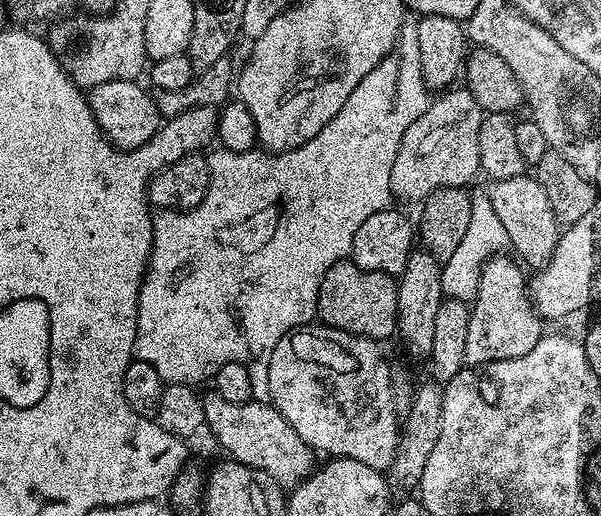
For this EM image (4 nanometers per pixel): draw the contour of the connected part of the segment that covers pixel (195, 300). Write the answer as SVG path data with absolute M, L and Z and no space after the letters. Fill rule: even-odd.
M408 43L404 53L398 54L397 57L394 56L384 57L380 64L372 70L372 73L366 75L366 79L362 79L362 83L358 83L358 87L354 87L354 91L350 95L350 99L346 99L342 111L338 111L338 115L334 115L334 119L330 119L330 123L326 123L326 127L322 127L322 131L318 131L318 135L314 135L314 139L310 139L302 147L291 149L285 153L278 153L275 156L265 156L265 161L259 157L256 151L235 153L223 147L217 148L217 153L209 152L207 154L208 190L202 199L202 203L198 203L198 207L193 209L160 211L153 216L152 253L148 257L146 276L140 282L138 319L136 320L136 347L134 350L135 360L150 363L150 367L154 367L154 371L158 371L158 375L169 385L191 386L195 386L196 381L202 380L207 373L209 376L222 363L237 361L246 367L246 371L250 371L250 387L252 388L253 398L263 402L269 400L270 375L268 374L268 364L278 339L282 339L282 335L286 335L292 329L299 329L300 326L309 324L316 317L318 291L325 271L334 262L347 258L351 254L354 231L358 231L358 227L362 227L362 223L366 223L366 219L370 219L370 215L391 206L394 199L392 191L394 155L398 155L400 140L404 132L410 127L410 123L414 123L414 119L418 119L418 115L422 115L428 110L430 93L427 88L400 89L400 80L403 79L404 72L411 65L413 68L417 64L415 44ZM379 93L381 117L368 117L368 104Z

